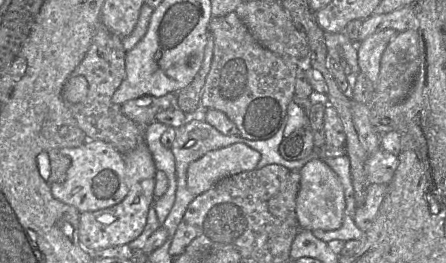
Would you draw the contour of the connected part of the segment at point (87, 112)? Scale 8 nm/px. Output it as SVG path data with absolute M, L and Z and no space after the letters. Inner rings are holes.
M101 22L96 26L91 45L82 62L70 77L83 76L88 81L86 98L79 103L66 102L88 140L101 140L111 144L122 155L144 142L144 128L125 116L121 105L112 102L112 96L125 78L126 54L122 39L112 34Z

